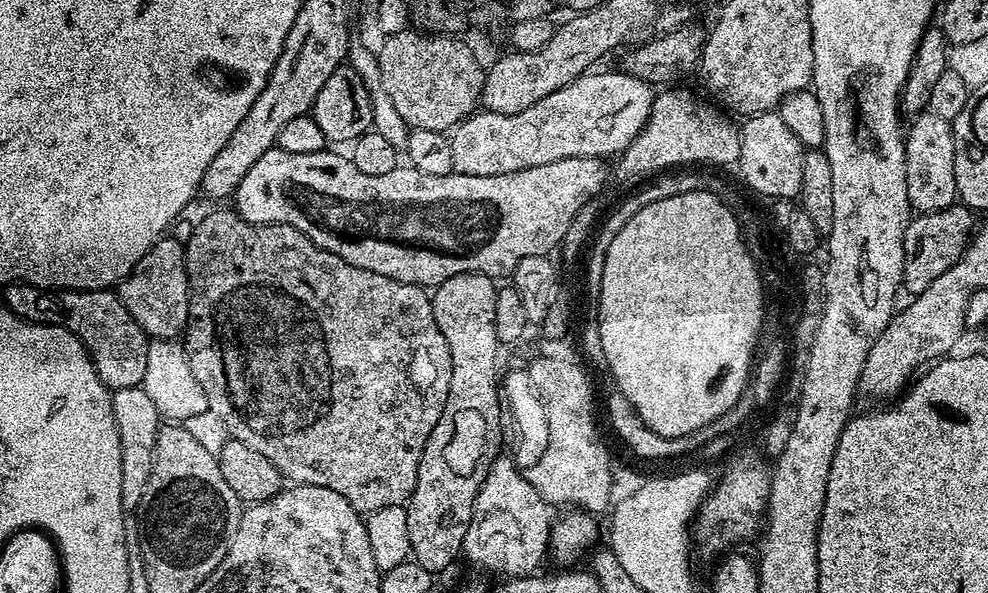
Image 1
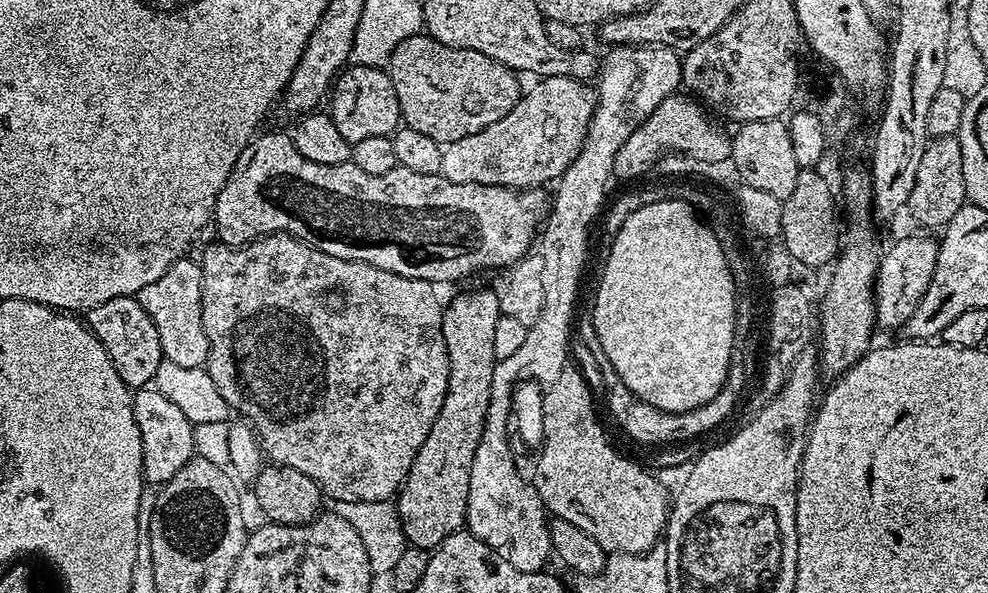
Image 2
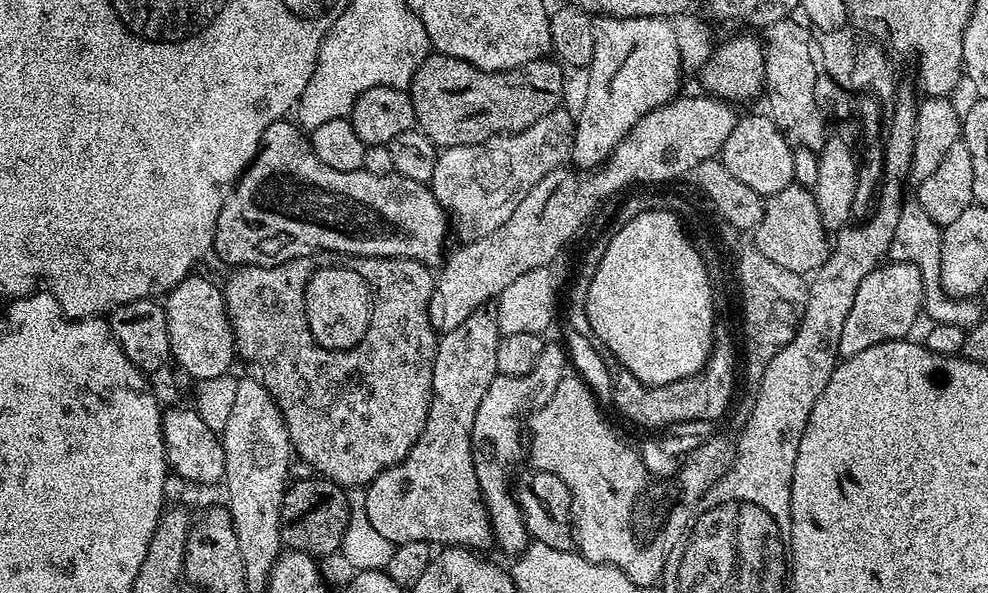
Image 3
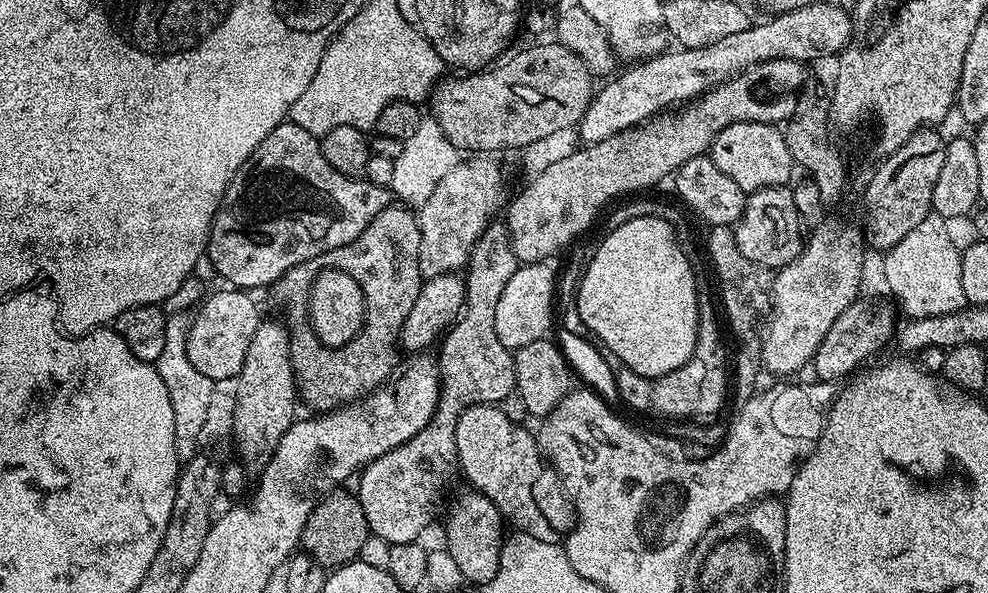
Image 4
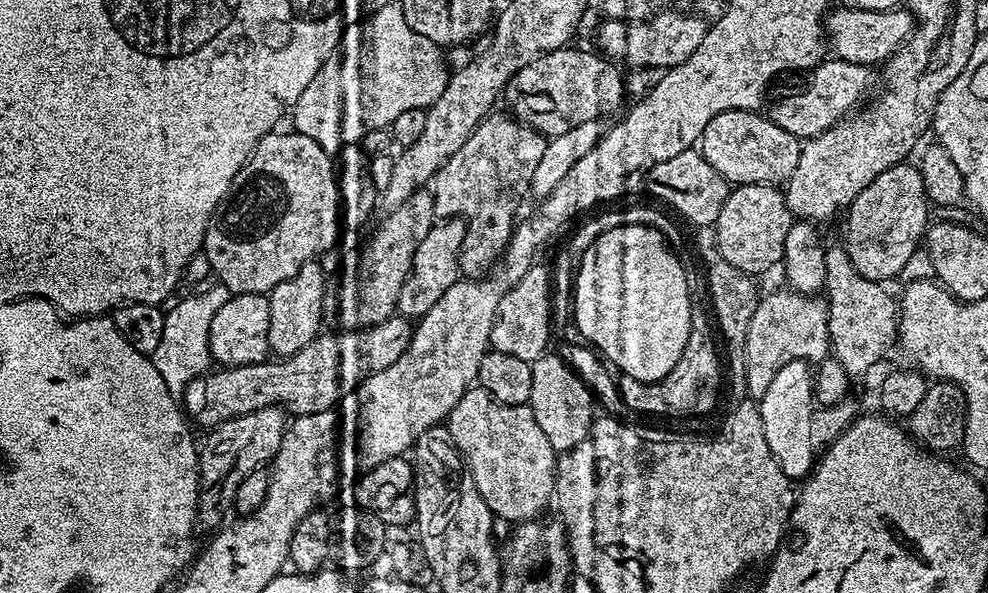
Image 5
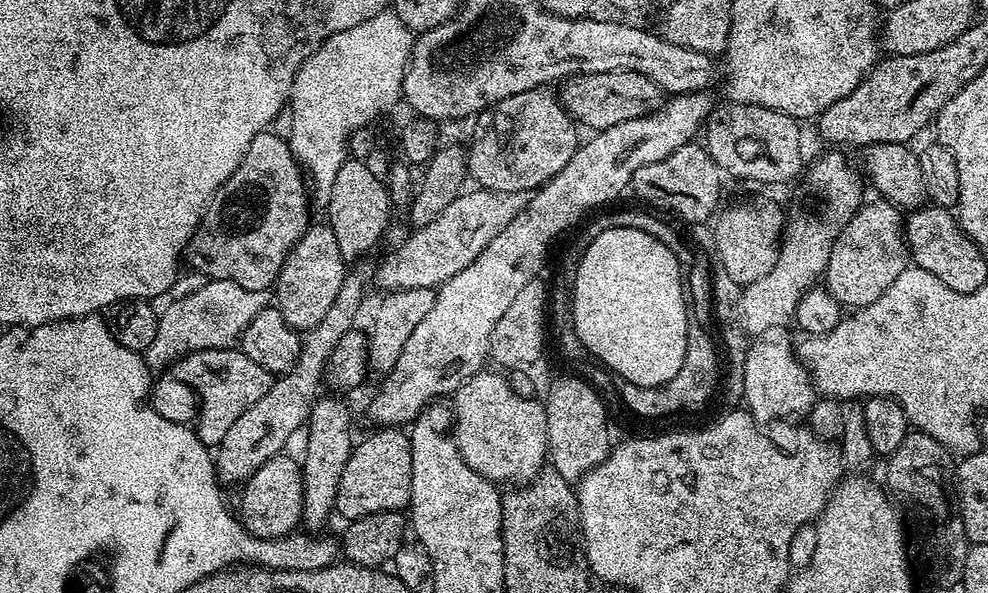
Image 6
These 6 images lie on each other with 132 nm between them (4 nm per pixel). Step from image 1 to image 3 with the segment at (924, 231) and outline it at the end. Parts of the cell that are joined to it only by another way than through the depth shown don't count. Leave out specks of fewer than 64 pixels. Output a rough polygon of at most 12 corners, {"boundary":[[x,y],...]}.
{"boundary":[[893,260],[862,278],[841,357],[905,339],[921,318],[918,266]]}

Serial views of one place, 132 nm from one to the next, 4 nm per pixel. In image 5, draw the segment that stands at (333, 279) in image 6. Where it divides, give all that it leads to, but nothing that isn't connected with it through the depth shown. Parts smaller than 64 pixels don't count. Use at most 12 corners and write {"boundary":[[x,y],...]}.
{"boundary":[[306,262],[267,293],[268,346],[293,356],[321,335],[324,272]]}

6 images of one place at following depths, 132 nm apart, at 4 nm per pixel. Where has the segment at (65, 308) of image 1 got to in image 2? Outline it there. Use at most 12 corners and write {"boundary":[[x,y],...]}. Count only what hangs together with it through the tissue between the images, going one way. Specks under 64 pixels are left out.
{"boundary":[[136,296],[88,309],[122,382],[153,383],[164,351]]}

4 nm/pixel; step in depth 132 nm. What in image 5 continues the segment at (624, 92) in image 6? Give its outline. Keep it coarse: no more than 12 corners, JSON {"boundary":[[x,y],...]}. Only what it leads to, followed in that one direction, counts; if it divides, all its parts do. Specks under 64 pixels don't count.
{"boundary":[[595,51],[532,60],[506,89],[545,138],[608,118],[624,76]]}

